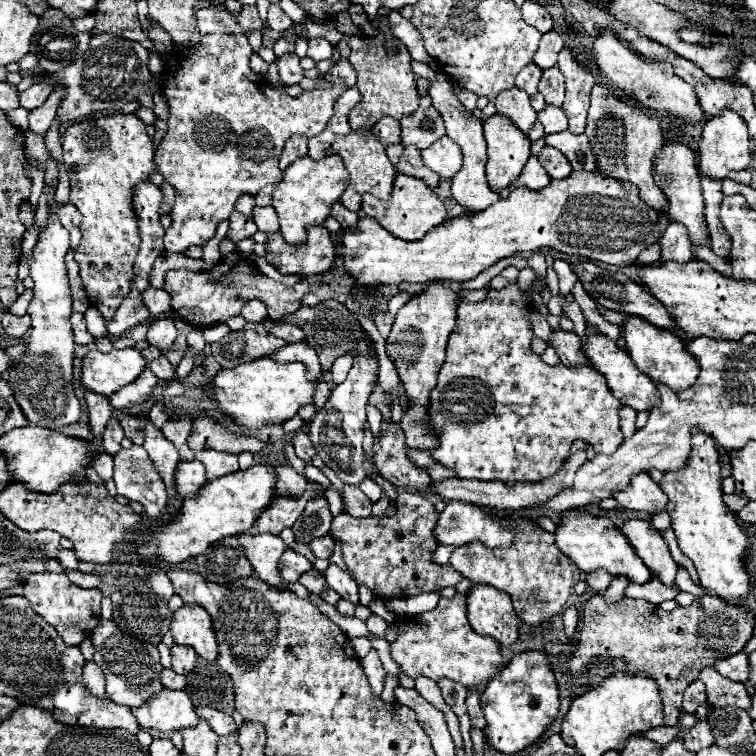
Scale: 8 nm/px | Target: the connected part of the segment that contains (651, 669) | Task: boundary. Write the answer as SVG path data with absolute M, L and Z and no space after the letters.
M594 595L588 599L584 607L582 629L578 641L574 643L576 651L570 653L566 661L566 671L576 685L584 687L598 687L604 679L608 679L618 671L630 675L648 675L658 685L664 703L664 723L672 727L678 723L682 693L698 677L700 667L714 665L716 659L742 651L746 641L752 637L752 627L754 627L754 615L750 611L732 607L714 595L704 595L702 599L696 599L690 607L676 607L674 611L662 611L658 605L628 597L616 603L606 603L600 595Z

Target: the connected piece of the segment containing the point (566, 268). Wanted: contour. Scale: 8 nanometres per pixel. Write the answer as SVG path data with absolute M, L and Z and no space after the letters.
M562 259L554 261L554 271L558 273L558 279L560 279L560 293L566 295L572 289L572 285L578 281L578 277L574 275L572 267L566 261L562 261Z

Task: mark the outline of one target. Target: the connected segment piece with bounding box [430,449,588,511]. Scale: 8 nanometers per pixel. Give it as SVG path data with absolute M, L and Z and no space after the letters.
M576 451L570 455L570 459L562 465L562 469L552 475L550 479L544 479L540 483L522 483L516 487L508 487L504 483L498 481L476 481L476 479L444 479L444 481L434 481L430 485L430 489L434 493L438 493L446 503L448 501L468 501L468 503L476 503L476 505L486 505L492 509L506 509L506 511L516 511L516 509L524 509L524 507L532 507L532 505L540 505L544 503L544 499L550 499L552 495L556 495L556 491L560 491L560 487L568 487L568 483L572 483L576 469L586 461L586 451Z

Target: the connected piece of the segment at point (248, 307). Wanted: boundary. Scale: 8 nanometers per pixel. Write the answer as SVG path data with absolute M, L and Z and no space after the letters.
M248 301L248 303L244 305L242 317L244 317L246 321L264 323L264 319L266 319L266 305L264 305L264 303L258 303L258 301Z

